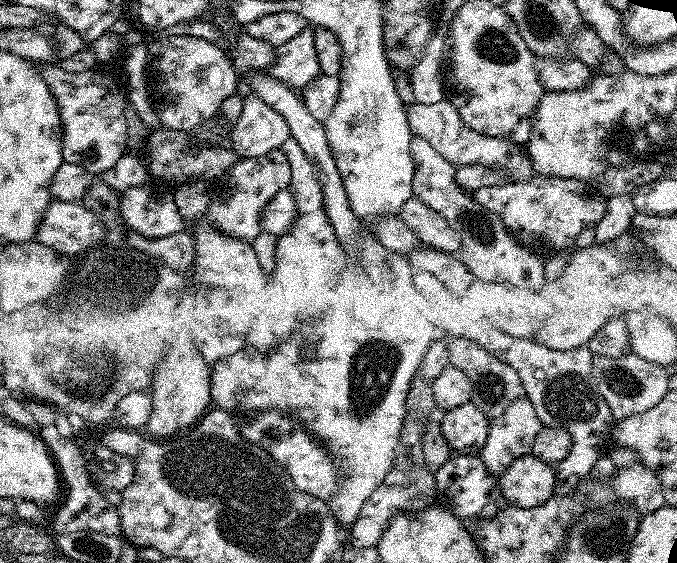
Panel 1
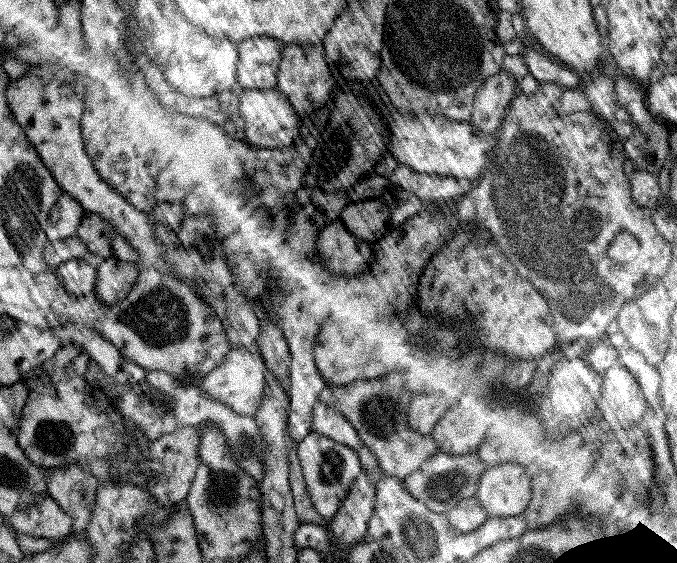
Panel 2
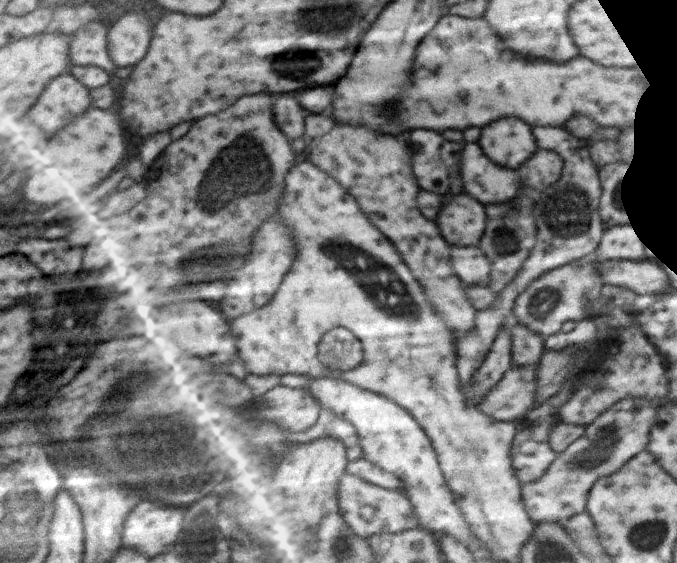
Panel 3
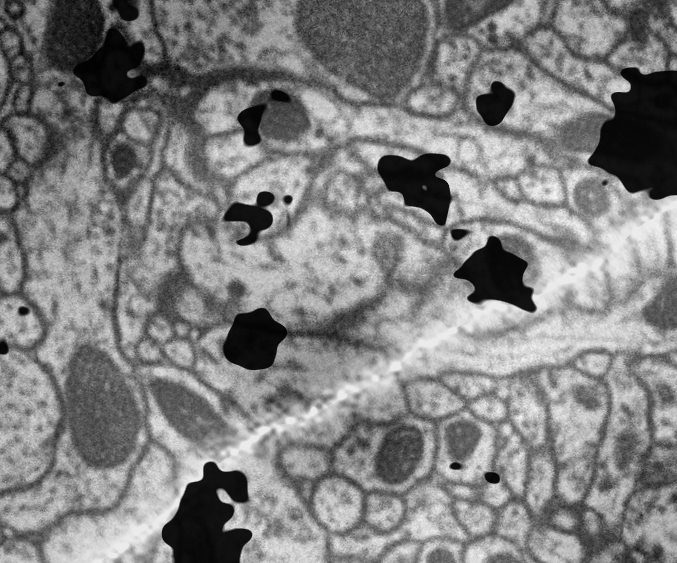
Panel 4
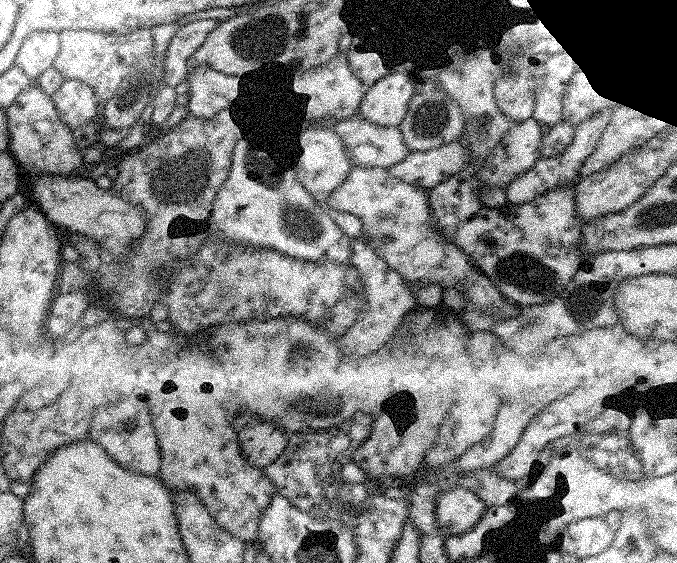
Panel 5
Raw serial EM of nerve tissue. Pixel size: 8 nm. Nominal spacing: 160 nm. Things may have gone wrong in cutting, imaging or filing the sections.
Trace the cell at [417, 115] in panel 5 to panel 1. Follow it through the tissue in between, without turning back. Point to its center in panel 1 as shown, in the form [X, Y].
[511, 437]

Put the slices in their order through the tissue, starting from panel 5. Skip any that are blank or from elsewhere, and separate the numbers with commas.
5, 2, 1, 3, 4

